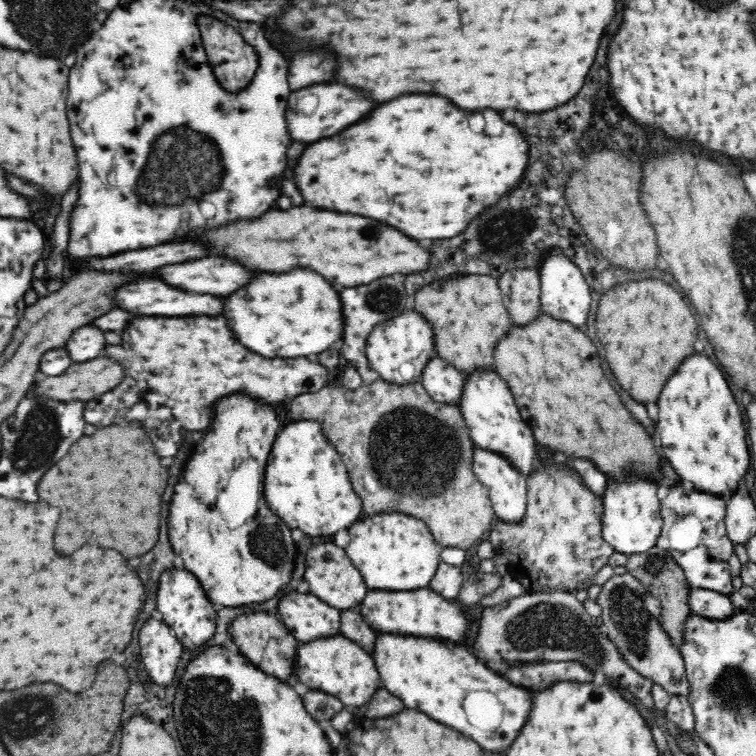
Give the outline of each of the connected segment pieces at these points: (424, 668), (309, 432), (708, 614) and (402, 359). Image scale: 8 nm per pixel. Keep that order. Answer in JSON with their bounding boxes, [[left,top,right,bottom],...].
[[372,634,532,752],[264,420,362,536],[688,589,737,620],[368,314,436,386]]

